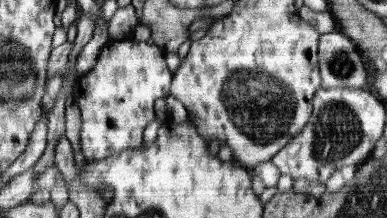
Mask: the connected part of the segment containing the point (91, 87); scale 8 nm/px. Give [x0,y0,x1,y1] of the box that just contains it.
[72,35,173,161]

